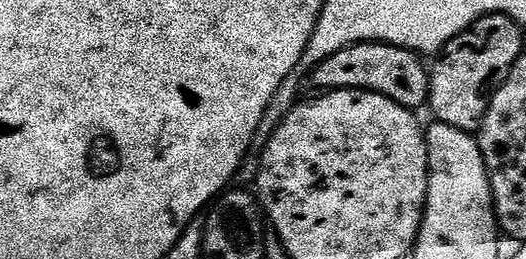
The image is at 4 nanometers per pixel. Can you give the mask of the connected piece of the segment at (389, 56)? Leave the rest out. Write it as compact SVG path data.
M362 41L360 45L348 45L343 51L335 51L335 55L331 55L327 59L323 59L323 63L319 63L311 70L311 78L318 85L318 90L328 91L330 89L371 89L374 93L381 93L384 97L390 97L395 103L399 103L404 109L414 111L420 110L420 105L424 106L429 99L429 75L430 70L424 65L422 58L414 53L412 49L405 49L401 45L386 45L383 41Z

